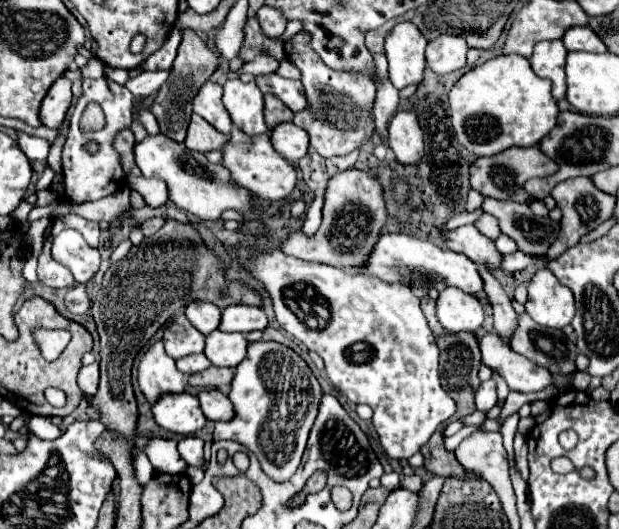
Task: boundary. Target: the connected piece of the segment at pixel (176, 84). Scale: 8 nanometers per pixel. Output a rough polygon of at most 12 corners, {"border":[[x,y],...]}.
{"border":[[185,30],[171,74],[153,98],[161,130],[185,140],[191,102],[219,64]]}

